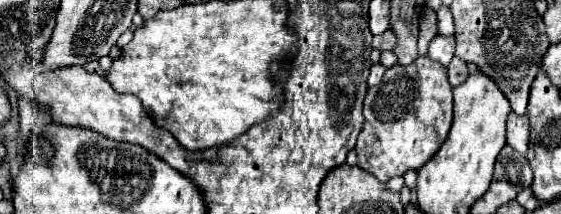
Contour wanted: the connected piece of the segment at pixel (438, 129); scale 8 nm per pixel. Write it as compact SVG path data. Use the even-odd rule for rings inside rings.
M418 56L410 66L392 66L382 76L382 82L368 88L364 100L366 124L356 142L358 166L382 182L394 176L404 176L408 170L420 170L444 144L452 126L452 86L444 66L430 62L428 56Z

